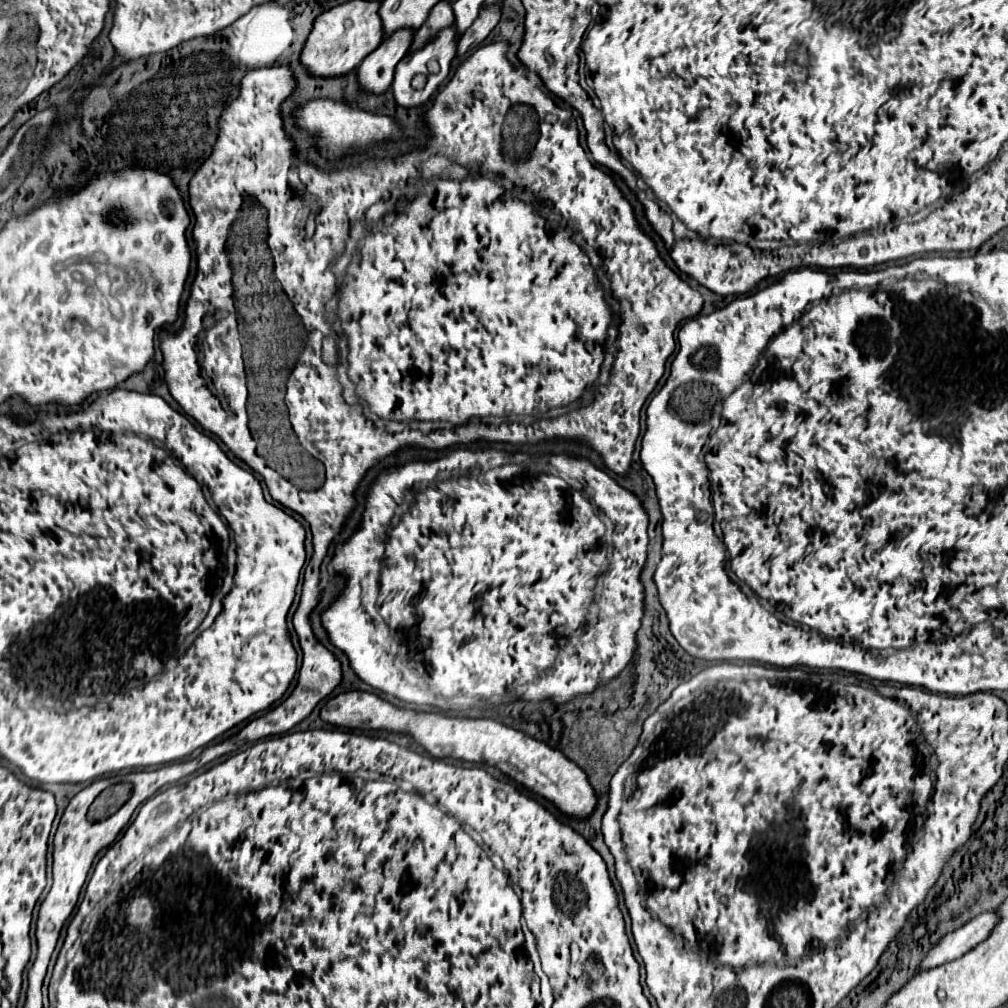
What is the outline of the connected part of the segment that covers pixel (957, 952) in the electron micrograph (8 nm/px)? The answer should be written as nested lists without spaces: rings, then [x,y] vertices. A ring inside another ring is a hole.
[[[997,910],[975,916],[963,928],[941,938],[937,948],[933,948],[933,952],[929,952],[927,958],[921,962],[921,970],[929,970],[929,968],[941,966],[945,962],[957,960],[959,956],[963,956],[965,952],[969,952],[977,944],[981,944],[981,940],[985,940],[985,936],[989,936],[989,932],[993,932],[995,924],[997,924]]]

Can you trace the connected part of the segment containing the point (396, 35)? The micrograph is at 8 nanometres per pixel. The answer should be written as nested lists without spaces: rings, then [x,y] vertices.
[[[401,28],[381,40],[381,44],[375,48],[373,54],[365,56],[361,62],[357,76],[361,88],[381,94],[385,92],[393,82],[393,70],[397,62],[407,54],[407,50],[413,44],[415,30]]]

